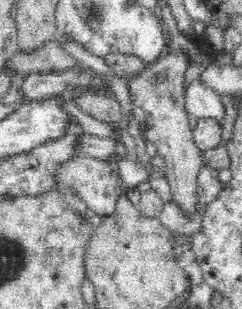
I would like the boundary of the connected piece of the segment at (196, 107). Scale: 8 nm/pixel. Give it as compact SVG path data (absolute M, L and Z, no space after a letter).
M193 79L187 83L184 91L185 109L198 118L217 118L223 122L225 108L221 102L221 94L207 86L201 79Z

